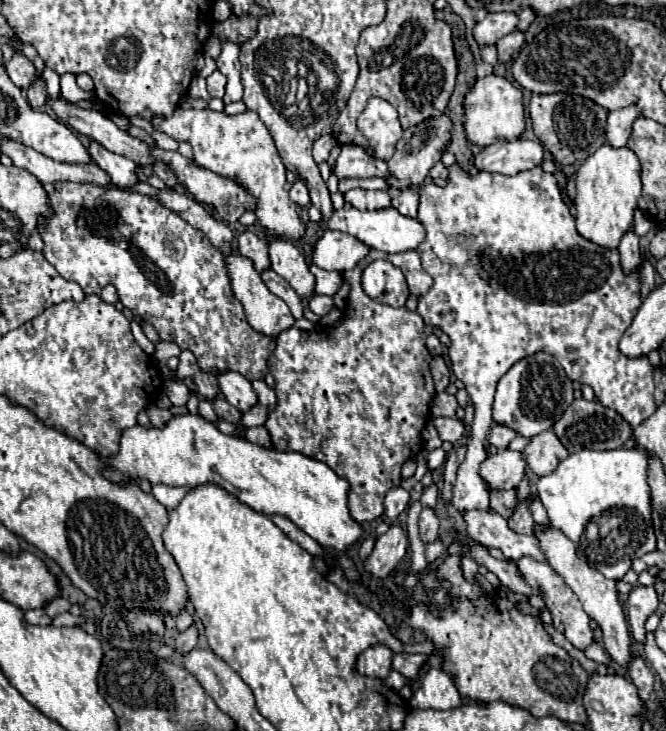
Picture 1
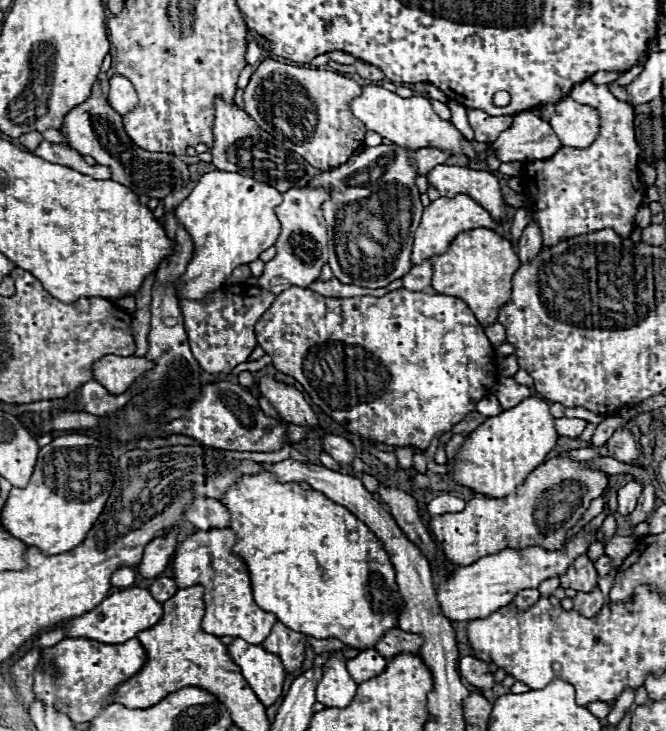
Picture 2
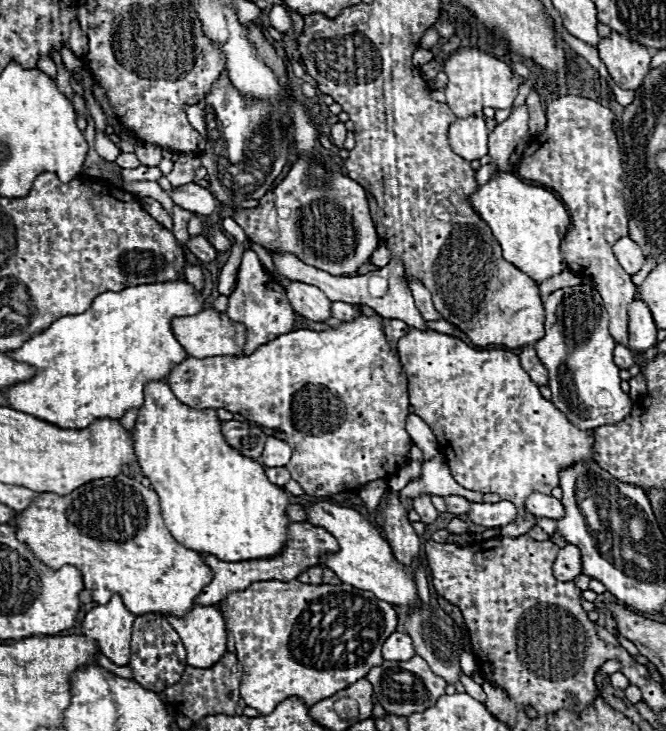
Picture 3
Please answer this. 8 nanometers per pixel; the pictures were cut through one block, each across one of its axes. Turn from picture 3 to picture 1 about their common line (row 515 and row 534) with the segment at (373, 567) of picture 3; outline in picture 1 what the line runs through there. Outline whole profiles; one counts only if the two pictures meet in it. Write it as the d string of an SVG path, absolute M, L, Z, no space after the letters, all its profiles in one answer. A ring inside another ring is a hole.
M178 414L172 416L164 426L132 426L120 432L120 446L118 452L108 456L104 460L102 476L110 482L116 482L120 486L128 482L142 482L148 480L152 486L164 484L164 486L188 486L194 488L204 482L214 482L222 486L224 490L232 492L238 500L248 504L252 510L262 514L280 514L288 520L292 520L300 530L304 530L310 538L314 538L318 544L326 548L346 550L350 548L360 536L362 526L350 518L348 512L348 484L346 480L338 478L336 472L332 472L324 462L318 462L314 458L308 458L298 452L280 452L276 448L264 448L256 446L240 436L226 436L222 434L212 422L202 420L200 416L192 414Z

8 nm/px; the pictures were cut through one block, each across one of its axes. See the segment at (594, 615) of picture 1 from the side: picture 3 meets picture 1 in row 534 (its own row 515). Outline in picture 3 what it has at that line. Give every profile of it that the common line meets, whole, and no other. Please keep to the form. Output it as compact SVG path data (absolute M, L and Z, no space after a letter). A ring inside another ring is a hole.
M534 492L528 496L526 510L532 512L536 518L552 518L552 520L560 520L566 514L558 498L550 494L540 494L540 492Z

